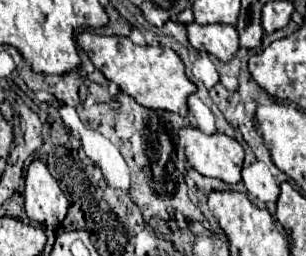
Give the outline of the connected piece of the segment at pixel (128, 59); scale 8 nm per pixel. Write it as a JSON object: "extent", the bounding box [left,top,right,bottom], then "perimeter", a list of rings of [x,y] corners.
{"extent":[77,30,197,116],"perimeter":[[[87,30],[77,34],[77,44],[87,52],[89,60],[105,74],[107,80],[115,82],[141,106],[187,116],[187,96],[193,94],[197,88],[185,76],[183,60],[171,48],[137,46],[127,36],[99,36]]]}

